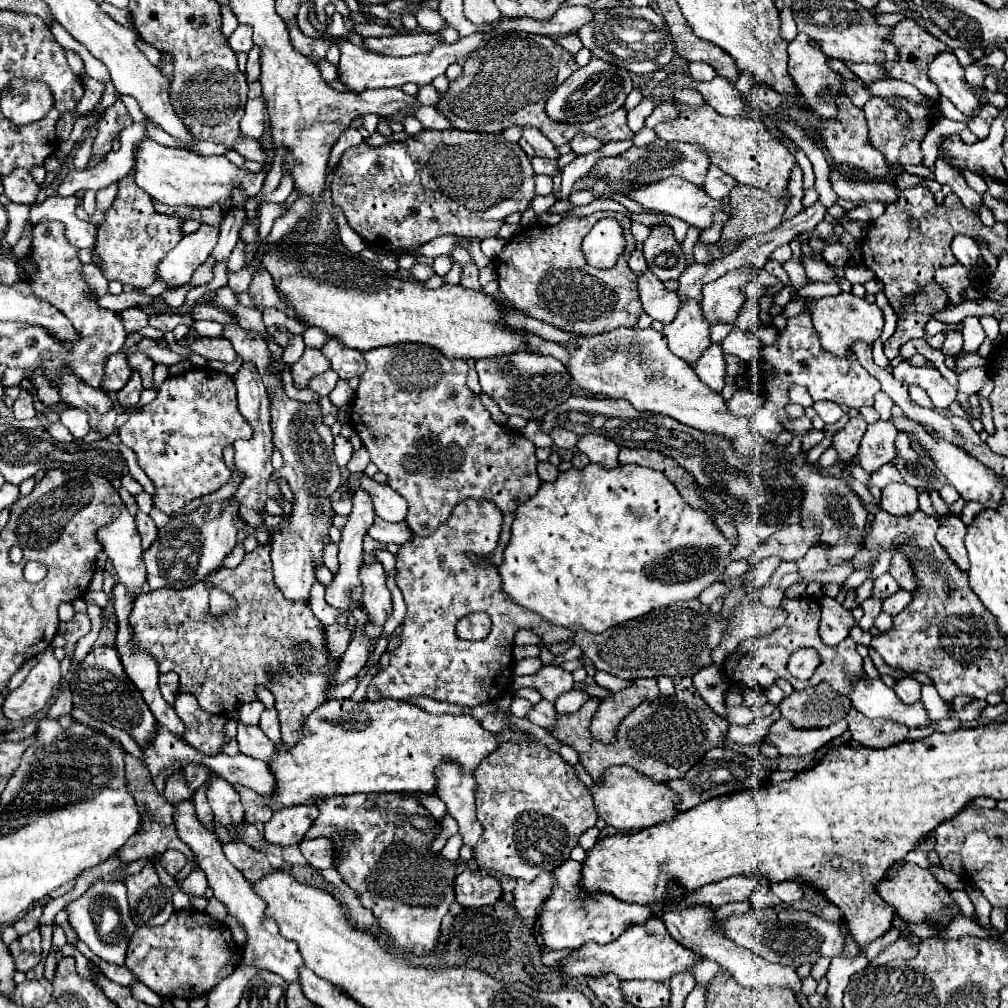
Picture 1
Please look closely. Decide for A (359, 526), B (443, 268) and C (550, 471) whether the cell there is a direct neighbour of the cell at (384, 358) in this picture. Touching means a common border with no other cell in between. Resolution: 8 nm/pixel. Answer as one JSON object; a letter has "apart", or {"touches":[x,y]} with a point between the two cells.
{"A":"apart","B":"apart","C":{"touches":[537,473]}}

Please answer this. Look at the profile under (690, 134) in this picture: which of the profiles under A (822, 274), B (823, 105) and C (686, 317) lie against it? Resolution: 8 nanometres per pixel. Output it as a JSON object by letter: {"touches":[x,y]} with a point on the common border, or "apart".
{"A":"apart","B":"apart","C":"apart"}

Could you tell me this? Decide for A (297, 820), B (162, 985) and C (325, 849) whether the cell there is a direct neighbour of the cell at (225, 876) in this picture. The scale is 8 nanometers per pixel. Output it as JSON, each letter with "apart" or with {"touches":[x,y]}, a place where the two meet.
{"A":"apart","B":{"touches":[241,955]},"C":"apart"}

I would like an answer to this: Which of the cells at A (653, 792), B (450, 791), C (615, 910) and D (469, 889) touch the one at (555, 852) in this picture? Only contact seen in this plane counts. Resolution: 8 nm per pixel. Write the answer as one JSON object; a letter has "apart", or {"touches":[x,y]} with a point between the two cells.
{"A":{"touches":[593,803]},"B":{"touches":[476,811]},"C":{"touches":[561,864]},"D":{"touches":[487,871]}}

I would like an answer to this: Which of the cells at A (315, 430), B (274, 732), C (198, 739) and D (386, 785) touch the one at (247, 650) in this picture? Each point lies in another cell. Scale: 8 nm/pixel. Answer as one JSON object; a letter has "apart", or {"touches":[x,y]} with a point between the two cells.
{"A":{"touches":[282,591]},"B":{"touches":[279,724]},"C":{"touches":[199,704]},"D":{"touches":[303,726]}}

